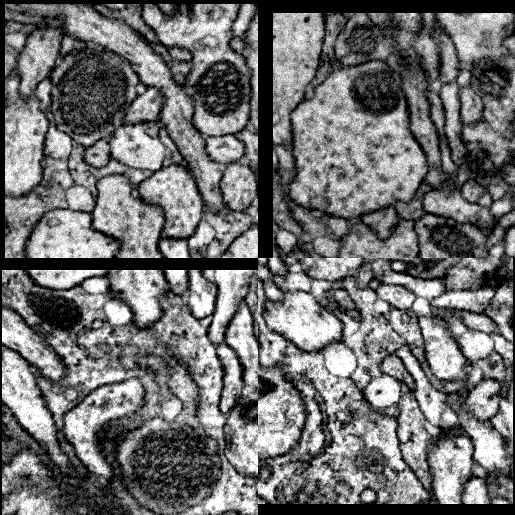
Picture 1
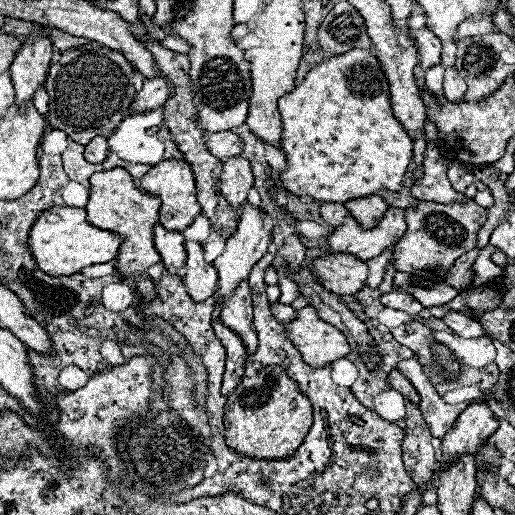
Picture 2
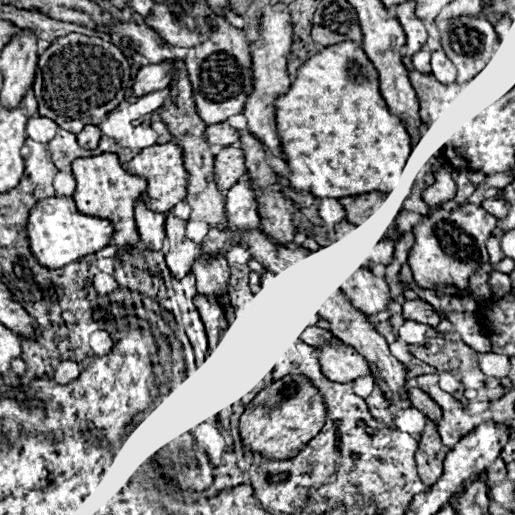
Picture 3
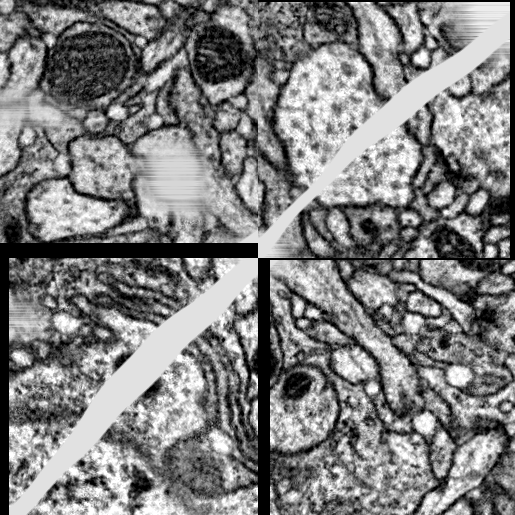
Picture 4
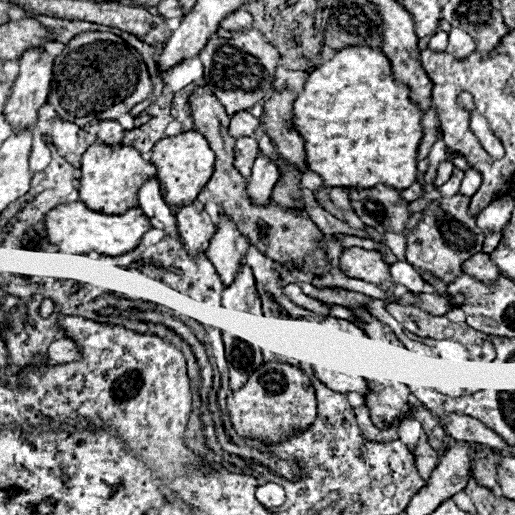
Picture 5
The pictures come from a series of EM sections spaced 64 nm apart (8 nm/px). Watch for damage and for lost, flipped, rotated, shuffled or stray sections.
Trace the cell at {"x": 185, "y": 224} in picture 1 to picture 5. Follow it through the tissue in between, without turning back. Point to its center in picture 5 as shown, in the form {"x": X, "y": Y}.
{"x": 186, "y": 164}

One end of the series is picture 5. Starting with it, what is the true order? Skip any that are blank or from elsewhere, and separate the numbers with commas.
5, 4, 3, 2, 1

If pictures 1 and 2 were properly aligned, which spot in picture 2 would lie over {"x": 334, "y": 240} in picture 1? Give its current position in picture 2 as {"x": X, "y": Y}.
{"x": 319, "y": 227}

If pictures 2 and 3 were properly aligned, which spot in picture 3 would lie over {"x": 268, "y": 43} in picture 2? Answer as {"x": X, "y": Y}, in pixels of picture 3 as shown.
{"x": 262, "y": 38}

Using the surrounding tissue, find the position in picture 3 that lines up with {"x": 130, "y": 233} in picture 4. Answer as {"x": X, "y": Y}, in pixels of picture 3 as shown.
{"x": 127, "y": 246}

